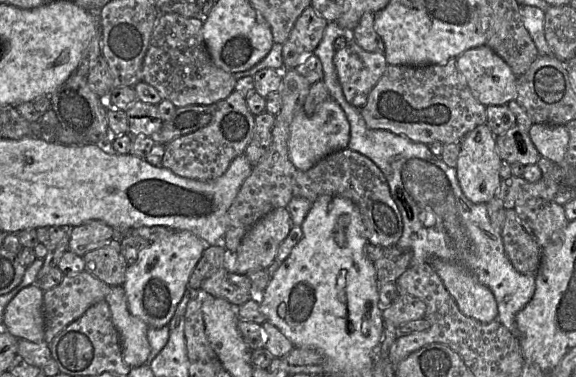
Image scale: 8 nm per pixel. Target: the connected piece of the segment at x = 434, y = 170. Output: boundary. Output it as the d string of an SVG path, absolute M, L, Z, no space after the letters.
M328 22L313 54L322 63L322 81L330 98L342 107L349 121L350 140L347 148L371 159L387 179L403 221L403 233L397 245L412 251L411 266L440 258L471 272L494 294L498 306L497 320L510 332L519 335L515 317L533 298L536 275L521 274L513 267L505 253L501 232L491 224L486 204L473 203L464 195L455 168L435 156L428 144L412 142L387 130L369 128L360 108L346 101L333 62L336 52L334 41L339 36L344 36L346 41L352 39L350 32L336 22Z

